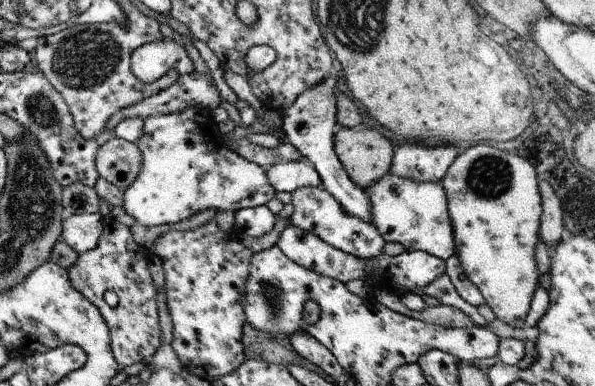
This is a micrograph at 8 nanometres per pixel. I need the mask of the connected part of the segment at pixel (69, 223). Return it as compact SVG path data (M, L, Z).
M99 213L70 215L62 220L59 242L66 243L74 252L85 253L98 243L105 220Z

